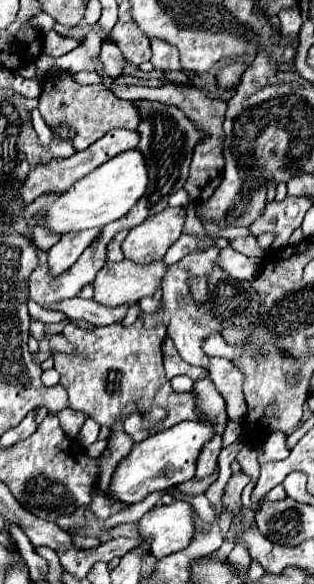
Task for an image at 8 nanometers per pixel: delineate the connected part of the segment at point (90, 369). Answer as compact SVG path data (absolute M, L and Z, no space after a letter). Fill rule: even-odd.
M138 319L130 327L112 323L106 327L80 329L76 323L66 323L62 331L64 339L74 345L74 353L56 353L54 369L60 373L60 385L68 391L70 409L90 415L96 423L112 427L118 419L126 421L132 413L148 415L152 407L164 407L166 417L150 427L150 433L170 429L172 425L198 419L194 391L176 393L166 379L162 365L162 341L166 337L164 327L146 329Z

